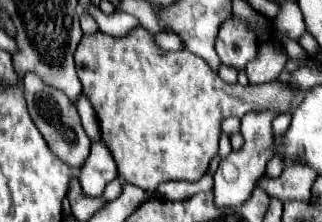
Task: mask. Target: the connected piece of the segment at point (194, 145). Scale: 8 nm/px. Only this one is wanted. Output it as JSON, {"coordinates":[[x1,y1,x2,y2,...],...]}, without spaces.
{"coordinates":[[136,28,126,38,112,38,102,32,96,32,94,36,84,36,74,54,74,60,78,78,98,114,102,142,112,152,118,174,126,182,142,188,144,192,156,192,158,184,168,180,200,180,200,176,204,176,204,172,208,170,212,156,218,154,218,138,222,134,220,122,224,118,242,118,248,112,264,110,284,114,290,110,296,96,296,90,280,80,260,86,226,84,220,80,218,74,212,76,212,72,208,72,208,64,204,64,204,60,192,56,190,52,160,52,150,32,146,32,144,28]]}

